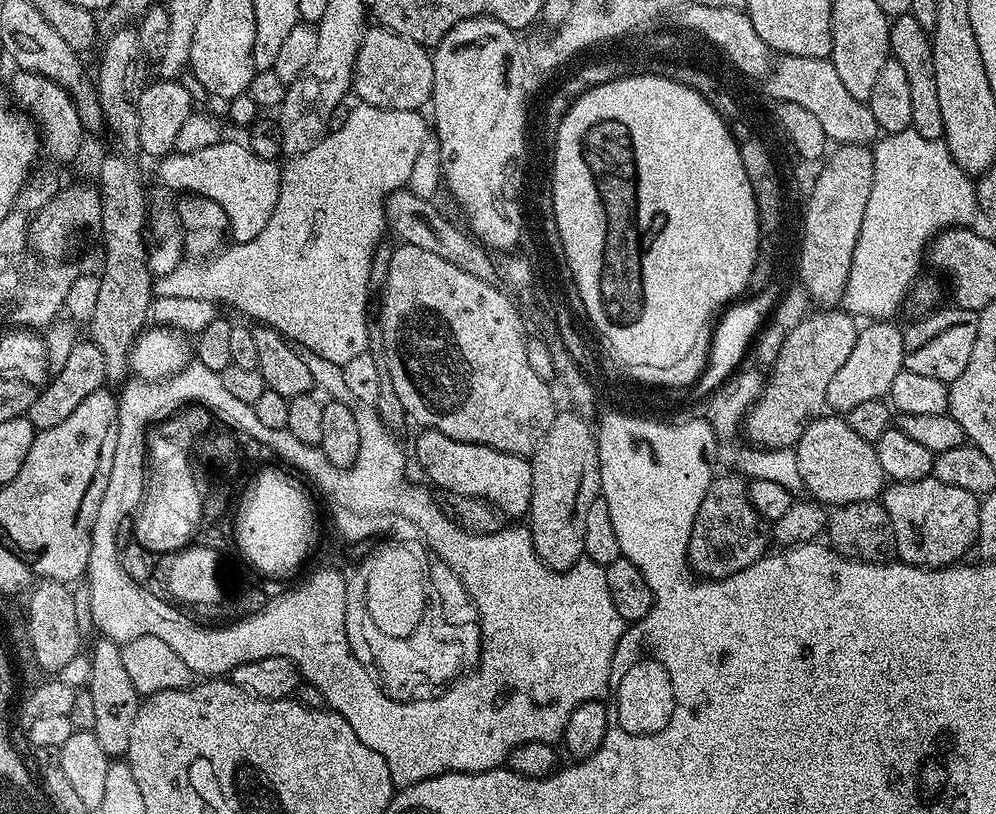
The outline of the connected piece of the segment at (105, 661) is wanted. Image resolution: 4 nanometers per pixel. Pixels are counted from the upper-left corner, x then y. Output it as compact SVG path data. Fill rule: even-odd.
M107 638L97 641L96 649L91 649L90 652L93 669L86 685L86 691L94 701L94 726L91 731L108 757L124 758L128 755L130 734L134 731L134 718L140 709L142 697L138 690L134 690L134 682L130 682L126 669L122 666L120 645Z

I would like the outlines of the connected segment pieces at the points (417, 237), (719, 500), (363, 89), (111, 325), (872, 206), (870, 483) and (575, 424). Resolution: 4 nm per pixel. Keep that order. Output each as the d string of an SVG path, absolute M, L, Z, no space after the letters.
M400 188L384 201L384 218L389 229L392 228L401 237L403 243L410 246L422 246L422 250L430 250L430 254L438 254L445 262L458 266L458 270L466 270L466 274L474 274L474 278L495 281L498 276L498 264L491 260L489 249L477 242L463 227L451 224L438 209L435 203L426 198L418 198L418 194Z
M713 475L706 494L700 500L698 514L690 530L688 543L688 567L697 577L721 580L738 570L746 570L754 562L769 555L770 524L754 510L748 497L745 477Z
M369 27L358 50L352 87L355 99L370 106L407 112L423 109L423 104L425 107L431 101L434 90L432 52L418 41L397 36L388 28Z
M108 156L100 164L100 191L102 214L101 233L104 238L104 273L96 288L96 301L92 304L92 321L88 324L91 343L102 350L106 358L106 381L109 385L119 385L130 376L129 356L135 342L139 339L150 320L152 310L153 275L148 269L149 245L144 244L144 223L148 220L148 204L144 201L144 184L140 181L140 168L128 156Z
M911 130L890 132L875 141L872 153L876 163L874 186L870 190L870 202L866 202L866 214L862 214L862 230L854 246L854 262L850 262L850 278L846 278L842 304L853 317L868 316L864 318L884 322L905 303L914 281L921 275L920 263L925 263L930 242L946 228L975 225L980 203L973 177L963 172L958 162L954 162L943 139L922 138L922 134Z
M821 414L812 421L794 445L798 474L803 491L825 506L877 499L886 487L882 462L878 462L876 445L858 438L840 414Z
M557 411L544 442L536 447L530 457L532 501L526 516L532 533L532 545L538 558L542 558L546 567L557 570L572 568L584 556L586 514L590 510L590 502L594 502L600 496L600 463L598 462L596 434L593 425L588 425L589 421L575 411L567 411Z

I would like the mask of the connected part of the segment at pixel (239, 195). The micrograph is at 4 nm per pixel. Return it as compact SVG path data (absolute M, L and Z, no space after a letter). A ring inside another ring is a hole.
M247 150L220 151L169 154L159 161L160 180L168 188L181 188L184 194L206 196L222 206L231 239L237 244L250 242L250 238L258 238L258 234L262 234L266 222L270 222L270 214L274 214L274 206L278 206L281 169L273 161L258 158Z

